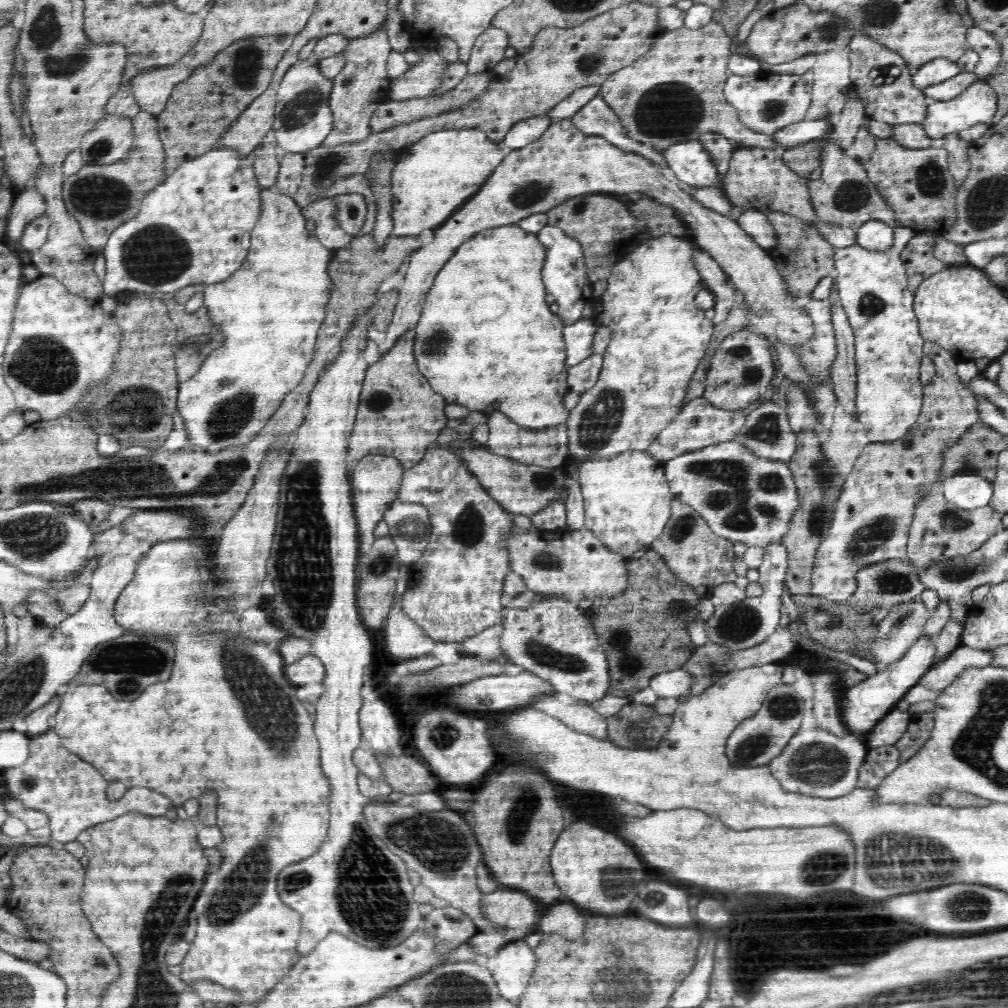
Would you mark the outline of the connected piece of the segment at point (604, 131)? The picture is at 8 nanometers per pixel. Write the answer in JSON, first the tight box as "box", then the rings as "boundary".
{"box":[570,96,667,170],"boundary":[[[595,96],[589,100],[588,104],[585,104],[570,119],[575,128],[583,134],[600,136],[626,152],[638,153],[656,164],[660,170],[667,167],[663,155],[664,150],[656,149],[650,144],[644,144],[628,137],[624,125],[603,96]]]}

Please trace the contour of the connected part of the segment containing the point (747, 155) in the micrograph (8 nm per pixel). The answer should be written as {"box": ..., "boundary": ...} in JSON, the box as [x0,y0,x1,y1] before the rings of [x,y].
{"box":[720,147,857,248],"boundary":[[[738,147],[732,158],[728,170],[720,184],[726,197],[733,206],[744,206],[745,210],[753,208],[768,214],[769,212],[784,212],[798,217],[812,225],[822,233],[822,236],[835,248],[846,248],[857,244],[857,229],[848,226],[836,226],[822,222],[815,213],[808,192],[808,177],[792,172],[782,160],[784,150],[764,150],[763,148]]]}

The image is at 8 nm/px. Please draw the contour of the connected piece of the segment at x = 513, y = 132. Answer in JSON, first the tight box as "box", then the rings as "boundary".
{"box":[501,114,552,150],"boundary":[[[540,114],[540,116],[534,116],[534,118],[520,120],[506,134],[501,146],[506,149],[510,148],[510,150],[522,148],[530,144],[530,142],[541,138],[552,122],[552,118],[547,116],[547,114]]]}

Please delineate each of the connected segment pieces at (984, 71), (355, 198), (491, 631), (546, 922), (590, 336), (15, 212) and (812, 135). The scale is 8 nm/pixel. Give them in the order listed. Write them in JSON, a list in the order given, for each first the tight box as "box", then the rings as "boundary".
[{"box":[966,26,1002,79],"boundary":[[[976,26],[967,29],[966,40],[971,49],[976,54],[979,54],[979,61],[973,72],[976,73],[978,78],[987,79],[996,70],[1000,60],[1002,60],[1000,46],[998,46],[991,32]]]},{"box":[332,193,366,234],"boundary":[[[360,193],[337,195],[332,197],[335,204],[336,222],[340,228],[350,234],[358,234],[366,220],[366,202]]]},{"box":[459,623,504,660],"boundary":[[[502,623],[491,626],[470,638],[459,642],[459,652],[462,656],[478,657],[482,660],[496,659],[502,654],[500,648],[500,636],[504,629],[501,628]]]},{"box":[536,904,586,940],"boundary":[[[558,904],[552,906],[544,920],[540,920],[536,928],[541,934],[560,934],[564,940],[580,940],[586,932],[586,916],[580,914],[580,910],[572,904]]]},{"box":[563,318,600,368],"boundary":[[[594,318],[580,319],[563,328],[565,352],[567,355],[566,365],[570,368],[577,366],[591,356],[594,336],[600,322]]]},{"box":[5,186,46,241],"boundary":[[[28,186],[26,190],[15,193],[15,199],[8,213],[8,224],[5,237],[13,241],[19,241],[20,235],[25,231],[27,224],[30,224],[36,217],[44,215],[46,212],[46,203],[44,197],[38,193],[33,186]]]},{"box":[775,117,835,148],"boundary":[[[835,117],[831,119],[808,120],[804,119],[802,122],[791,124],[786,128],[782,128],[775,136],[776,143],[782,147],[792,148],[796,145],[804,144],[815,139],[823,138],[834,127]]]}]

